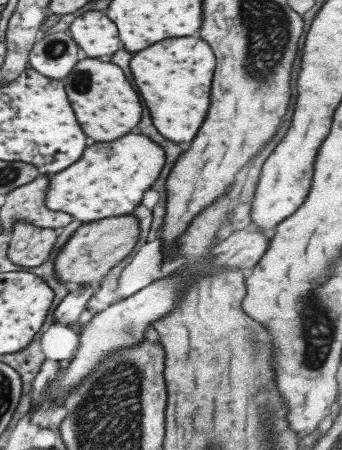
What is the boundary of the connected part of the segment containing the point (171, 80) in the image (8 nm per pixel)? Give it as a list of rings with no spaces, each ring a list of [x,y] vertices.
[[[200,36],[162,40],[136,52],[130,60],[130,68],[158,132],[175,143],[192,142],[210,108],[210,84],[216,68],[212,48],[200,40]]]

